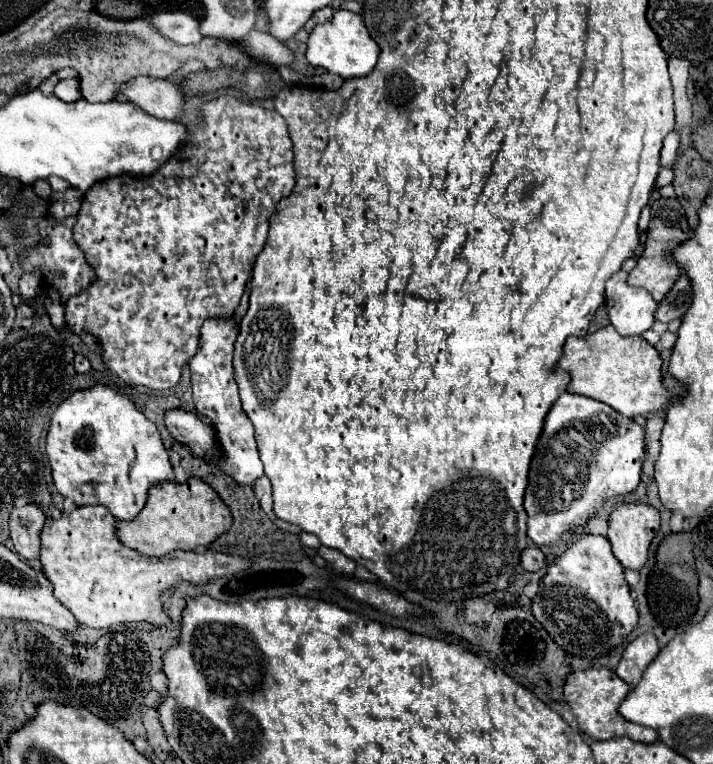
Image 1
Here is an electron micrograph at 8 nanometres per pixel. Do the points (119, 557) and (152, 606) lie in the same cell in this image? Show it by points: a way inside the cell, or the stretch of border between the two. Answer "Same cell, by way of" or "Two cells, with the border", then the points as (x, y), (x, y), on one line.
Same cell, by way of (131, 586)

